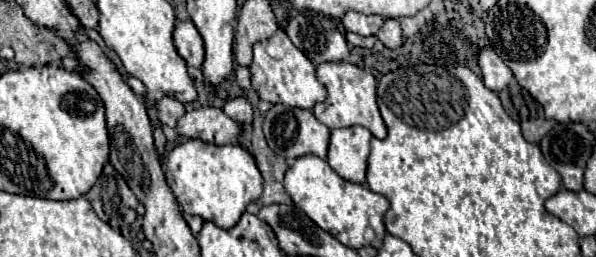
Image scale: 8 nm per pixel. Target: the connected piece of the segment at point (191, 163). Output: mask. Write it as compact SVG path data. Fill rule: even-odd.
M186 140L168 152L164 174L184 214L200 216L220 228L232 228L246 206L262 196L260 170L242 146L212 146L202 140Z

